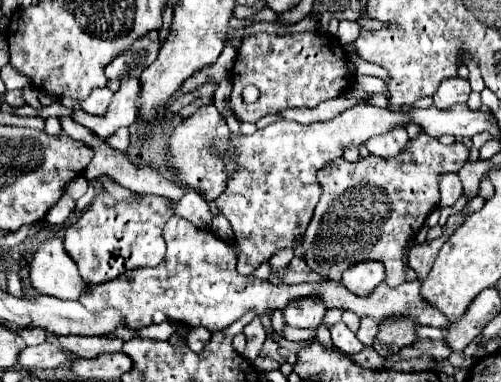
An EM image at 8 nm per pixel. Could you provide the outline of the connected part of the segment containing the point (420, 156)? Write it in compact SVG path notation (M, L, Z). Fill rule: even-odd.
M419 132L417 138L411 140L411 144L399 152L397 156L391 158L377 158L377 156L367 156L359 158L357 162L347 162L345 158L337 158L329 162L325 168L319 170L319 184L323 188L319 204L313 212L313 218L303 232L301 240L297 240L305 256L303 260L307 266L315 272L327 272L323 274L325 280L335 280L341 282L342 274L351 268L353 264L359 264L367 260L365 256L369 254L371 260L383 262L385 266L385 282L389 286L399 286L403 284L407 264L403 262L407 244L413 240L413 236L419 232L419 228L425 224L429 212L439 204L439 184L437 176L439 172L459 172L461 166L467 162L469 150L465 148L463 142L455 144L441 144L437 138L429 136L427 132Z

